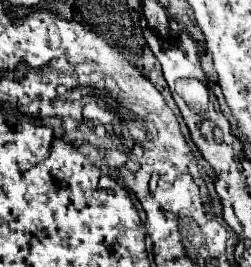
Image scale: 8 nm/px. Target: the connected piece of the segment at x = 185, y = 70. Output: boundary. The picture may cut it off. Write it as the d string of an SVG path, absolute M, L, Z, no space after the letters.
M142 19L144 37L146 37L150 49L154 51L154 55L158 57L168 85L174 85L176 79L190 77L190 75L198 77L198 79L206 79L200 69L200 63L198 63L198 49L196 49L194 39L188 37L186 33L182 33L182 29L172 19L170 19L170 25L172 25L172 33L176 33L176 37L180 39L180 45L176 45L176 51L180 51L180 53L176 53L174 49L166 49L166 51L160 49L160 39L156 37L156 33L152 33L152 29L148 29L148 25L144 25L144 19Z

